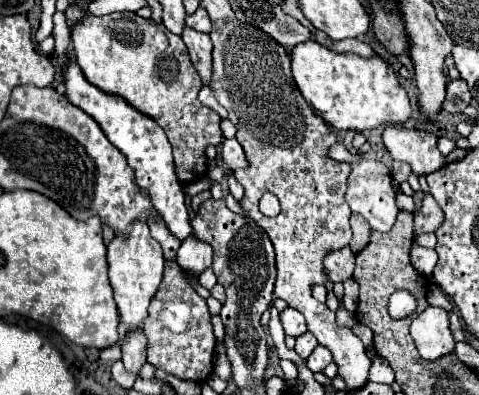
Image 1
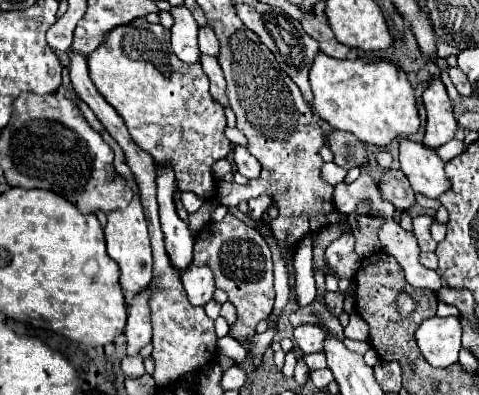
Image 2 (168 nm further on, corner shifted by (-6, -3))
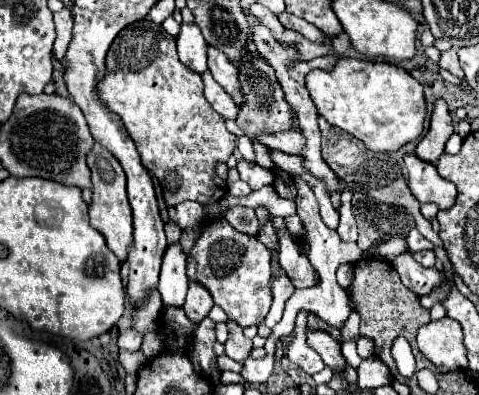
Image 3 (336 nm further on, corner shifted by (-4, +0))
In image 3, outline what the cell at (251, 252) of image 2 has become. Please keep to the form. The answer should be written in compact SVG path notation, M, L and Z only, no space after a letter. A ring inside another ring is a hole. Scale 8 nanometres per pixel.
M213 220L201 232L199 240L189 252L187 276L205 284L215 304L219 304L239 326L257 324L259 318L265 318L271 308L271 252L259 242L257 236L235 230L227 220Z

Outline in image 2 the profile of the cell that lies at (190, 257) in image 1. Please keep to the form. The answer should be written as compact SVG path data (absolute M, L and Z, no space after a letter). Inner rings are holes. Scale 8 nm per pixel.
M191 265L187 271L181 273L181 283L185 287L187 299L191 305L205 305L213 299L215 293L215 281L207 267L195 267Z

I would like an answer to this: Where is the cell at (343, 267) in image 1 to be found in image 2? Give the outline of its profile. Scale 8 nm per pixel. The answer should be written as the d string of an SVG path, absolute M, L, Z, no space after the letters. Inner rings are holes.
M343 233L337 241L333 241L327 247L325 259L329 271L325 273L325 281L331 281L327 283L327 291L337 291L337 275L351 279L355 271L361 267L361 259L353 251L353 245L355 245L353 233Z

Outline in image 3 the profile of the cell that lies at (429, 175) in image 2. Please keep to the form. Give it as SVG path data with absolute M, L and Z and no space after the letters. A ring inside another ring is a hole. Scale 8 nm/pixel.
M415 152L405 154L403 162L409 172L409 188L419 202L433 202L441 210L447 210L455 204L455 184L437 176L437 168L433 162L421 160Z

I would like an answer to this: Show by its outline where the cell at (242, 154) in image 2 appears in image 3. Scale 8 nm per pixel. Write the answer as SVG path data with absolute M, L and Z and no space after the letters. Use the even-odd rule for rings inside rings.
M245 158L237 160L237 170L241 174L241 180L245 180L253 190L259 190L261 186L267 186L267 184L273 184L275 180L275 174L267 168L261 168L259 164L255 162L249 162Z

